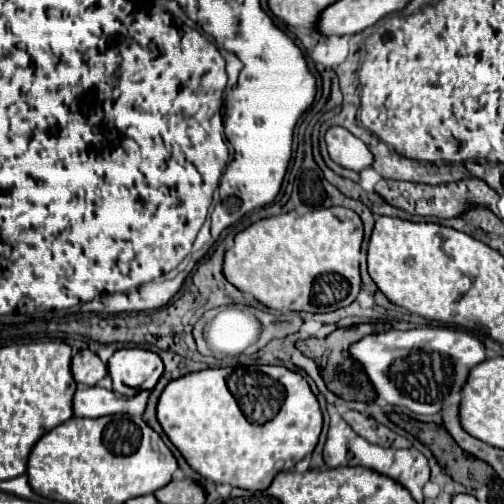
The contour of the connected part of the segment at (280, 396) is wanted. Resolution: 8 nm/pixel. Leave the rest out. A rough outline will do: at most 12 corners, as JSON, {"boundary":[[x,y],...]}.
{"boundary":[[285,366],[169,382],[157,420],[197,474],[253,492],[323,428]]}

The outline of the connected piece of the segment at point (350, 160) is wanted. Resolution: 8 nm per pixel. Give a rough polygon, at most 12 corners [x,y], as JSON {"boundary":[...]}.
{"boundary":[[343,126],[325,132],[331,160],[361,172],[373,154]]}

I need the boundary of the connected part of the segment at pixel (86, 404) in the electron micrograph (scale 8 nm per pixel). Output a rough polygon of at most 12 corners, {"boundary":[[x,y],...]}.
{"boundary":[[101,386],[81,388],[73,412],[83,418],[141,416],[149,392],[121,400]]}

